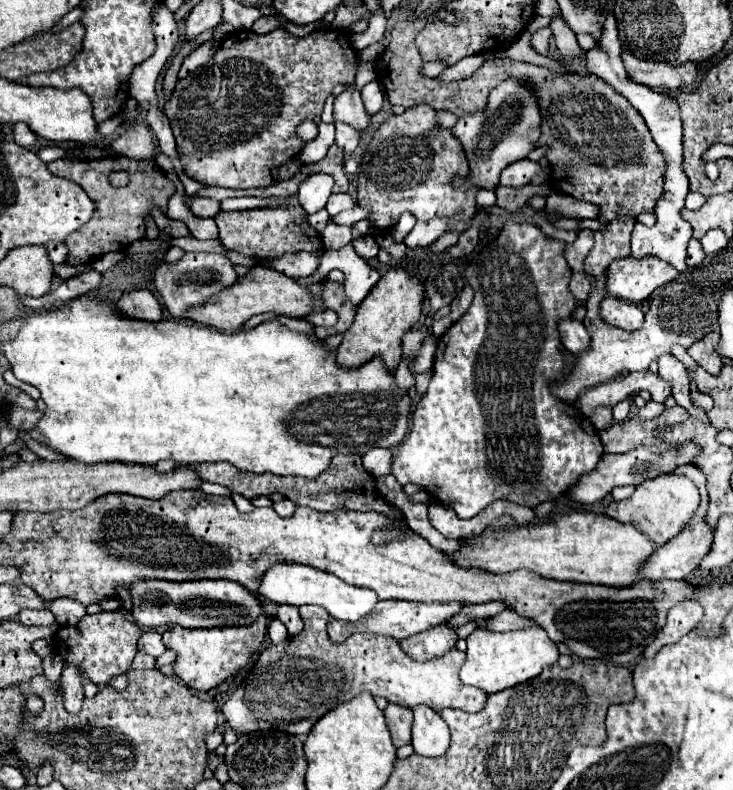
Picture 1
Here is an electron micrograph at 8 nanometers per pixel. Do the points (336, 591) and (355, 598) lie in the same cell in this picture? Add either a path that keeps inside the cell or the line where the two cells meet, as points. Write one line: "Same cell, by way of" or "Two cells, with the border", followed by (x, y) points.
Same cell, by way of (347, 590)

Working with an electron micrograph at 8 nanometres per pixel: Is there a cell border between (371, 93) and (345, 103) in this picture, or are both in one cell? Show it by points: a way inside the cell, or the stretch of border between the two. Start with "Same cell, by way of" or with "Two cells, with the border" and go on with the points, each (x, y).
Two cells, with the border (360, 91), (364, 106), (367, 108), (367, 111), (372, 115)

